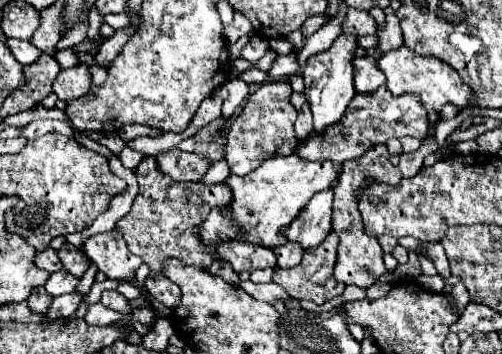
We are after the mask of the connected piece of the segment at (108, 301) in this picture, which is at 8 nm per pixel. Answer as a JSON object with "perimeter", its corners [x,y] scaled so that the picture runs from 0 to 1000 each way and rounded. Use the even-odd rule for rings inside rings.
{"perimeter":[[[231,816],[203,828],[203,862],[207,862],[207,867],[219,867],[223,879],[235,879],[235,884],[243,884],[243,890],[259,890],[259,884],[263,884],[259,850],[255,850],[243,828],[235,828]]]}

